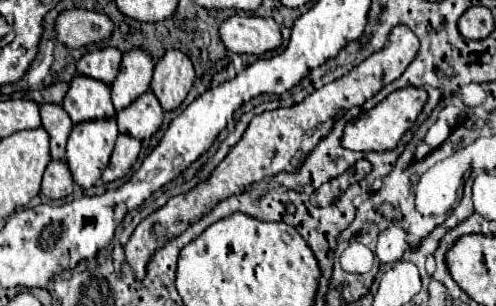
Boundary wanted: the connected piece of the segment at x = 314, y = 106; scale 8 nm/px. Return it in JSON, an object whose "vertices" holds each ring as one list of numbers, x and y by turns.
{"vertices":[[398,25,390,31,386,47,382,47,382,51,374,51,350,73,324,85,322,89,316,89,304,101,292,107,278,107,274,111,264,111,256,115,244,131,242,139,230,149,230,153,220,161,220,165,210,173,206,181,198,183,184,195,172,197,164,207,156,209,146,219,142,219,140,225,134,229,130,241,124,247,124,253,136,277,142,279,146,275,146,265,156,249,164,247,170,239,180,235,192,221,208,213,218,201,242,193,248,185,262,181,270,175,276,175,280,171,296,171,296,167,302,165,302,161,316,147,316,143,328,135,338,117,342,117,350,107,362,105,384,85,392,83,404,73,408,63,416,57,418,47,418,37,406,25]]}

